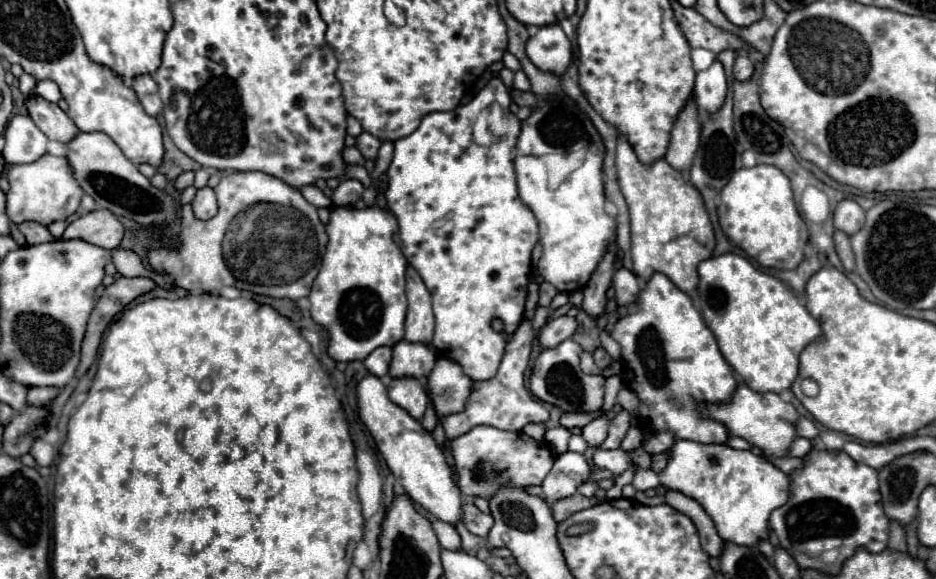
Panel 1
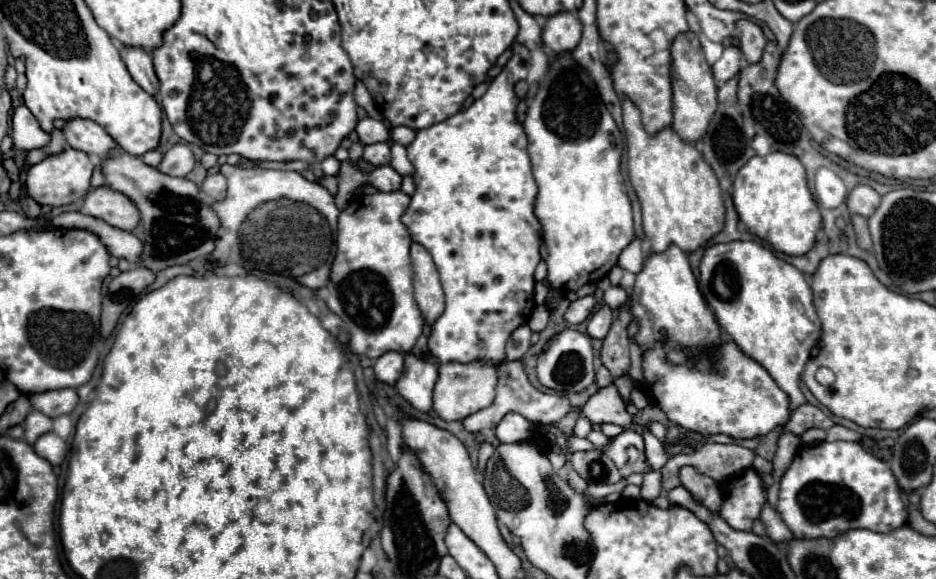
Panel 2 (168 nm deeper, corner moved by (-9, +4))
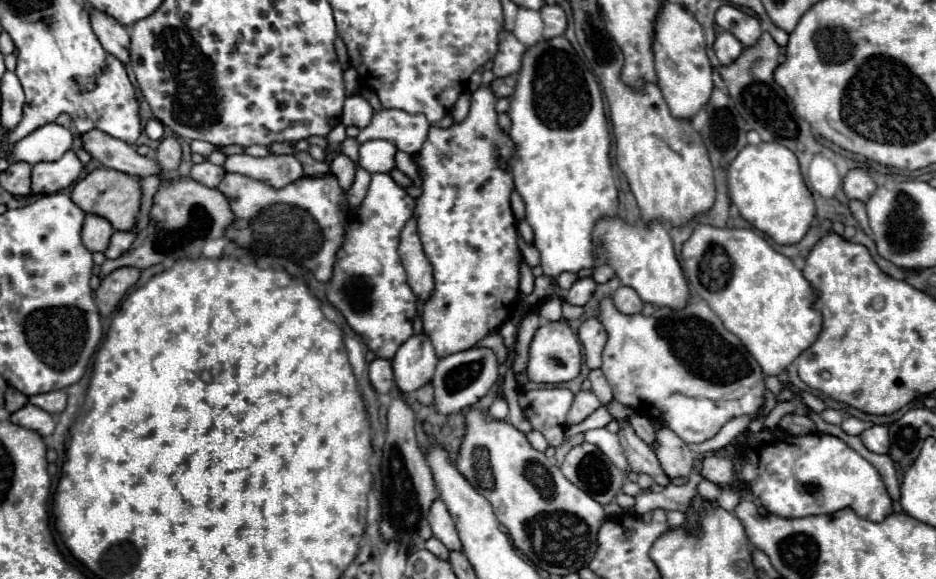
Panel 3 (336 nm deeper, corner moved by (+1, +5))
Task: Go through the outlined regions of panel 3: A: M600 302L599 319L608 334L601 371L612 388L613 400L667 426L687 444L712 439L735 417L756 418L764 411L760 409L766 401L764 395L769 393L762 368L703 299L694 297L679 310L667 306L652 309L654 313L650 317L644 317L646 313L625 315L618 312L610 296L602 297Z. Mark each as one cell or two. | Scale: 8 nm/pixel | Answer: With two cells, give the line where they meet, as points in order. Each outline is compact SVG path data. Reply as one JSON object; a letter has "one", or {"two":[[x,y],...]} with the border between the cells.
{"A":"one"}

